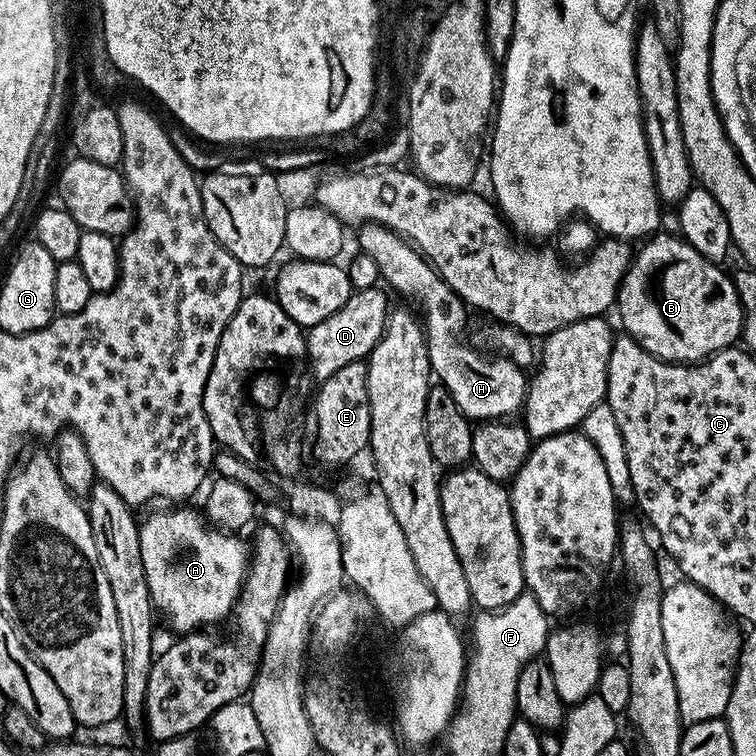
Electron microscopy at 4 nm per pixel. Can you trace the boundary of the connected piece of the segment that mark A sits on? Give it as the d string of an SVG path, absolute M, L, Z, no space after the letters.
M168 506L165 512L152 512L149 514L145 520L141 519L139 521L140 527L140 553L142 554L142 570L146 574L146 586L150 592L150 598L152 599L153 609L157 613L160 612L162 615L168 619L168 624L170 627L176 631L176 634L187 634L189 632L194 632L203 629L205 626L212 626L208 624L216 624L219 620L224 620L233 615L234 609L239 601L240 593L244 587L245 579L248 575L248 566L250 563L250 548L243 544L239 539L239 535L223 531L215 526L210 526L209 521L205 519L203 515L200 516L192 508L184 508L188 506Z

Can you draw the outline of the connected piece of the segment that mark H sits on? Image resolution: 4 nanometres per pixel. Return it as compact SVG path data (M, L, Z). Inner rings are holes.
M381 224L359 225L358 232L360 232L359 251L374 258L374 263L378 265L380 271L381 281L393 293L395 293L394 291L401 292L406 299L413 300L413 302L408 302L415 305L422 317L424 337L428 340L428 357L432 363L435 379L443 384L446 390L450 390L450 398L454 398L454 402L458 402L458 410L462 410L462 414L466 414L468 419L473 422L500 422L505 418L515 417L512 415L515 412L517 415L523 409L524 396L528 392L529 377L526 375L525 369L519 368L506 356L499 354L483 356L474 345L464 341L464 331L468 328L469 309L460 296L450 290L448 283L436 273L436 269L432 267L429 260L424 259L413 244L403 240L397 232L383 228Z

